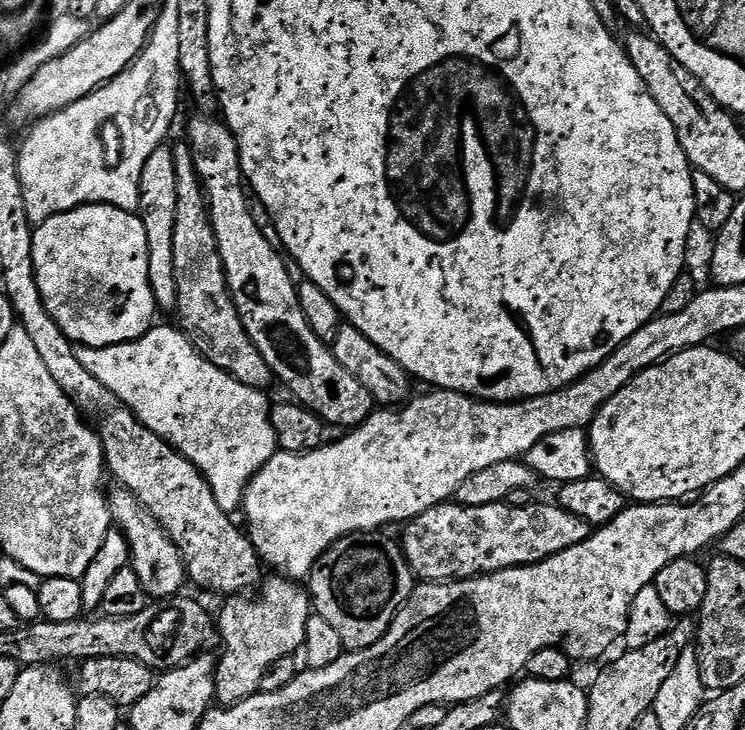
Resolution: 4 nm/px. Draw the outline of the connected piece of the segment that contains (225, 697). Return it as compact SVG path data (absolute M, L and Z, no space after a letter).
M307 591L301 592L264 592L260 600L248 598L228 598L223 601L224 609L218 612L218 636L224 640L224 657L219 657L216 665L216 700L221 705L237 704L260 691L266 670L287 656L296 656L303 649L308 619L314 615L312 602Z

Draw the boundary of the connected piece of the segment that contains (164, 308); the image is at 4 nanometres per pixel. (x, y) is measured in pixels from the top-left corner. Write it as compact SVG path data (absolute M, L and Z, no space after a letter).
M161 146L146 158L140 179L140 206L138 215L146 230L146 250L148 251L148 277L154 302L161 313L175 313L178 302L178 282L174 278L174 230L180 209L178 194L178 174L176 173L176 153L171 147Z

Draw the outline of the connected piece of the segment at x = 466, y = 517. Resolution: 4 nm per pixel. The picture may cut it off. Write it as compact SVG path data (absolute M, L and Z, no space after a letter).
M445 502L407 521L403 525L402 547L413 577L420 582L473 580L476 576L488 576L491 572L501 572L507 568L540 564L554 554L562 554L562 550L570 550L570 546L578 546L578 542L586 542L586 538L594 531L593 525L570 514L565 508L560 507L559 503L524 505L516 503L505 502L464 508L455 502Z

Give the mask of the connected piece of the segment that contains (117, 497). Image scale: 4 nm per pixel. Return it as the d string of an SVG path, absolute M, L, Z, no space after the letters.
M119 486L113 489L113 492L111 489L107 493L108 509L115 527L128 539L130 566L134 574L138 574L138 582L142 582L150 598L175 598L181 595L183 588L180 587L186 584L186 573L178 546L174 546L154 514L150 514L150 510L146 510L146 506L142 506L142 502L130 494L130 490Z

